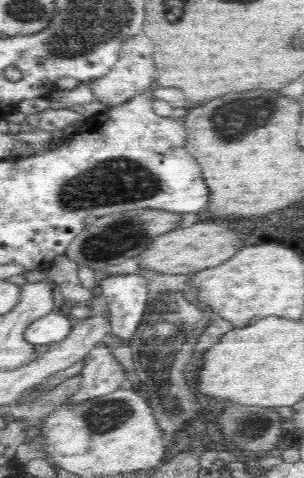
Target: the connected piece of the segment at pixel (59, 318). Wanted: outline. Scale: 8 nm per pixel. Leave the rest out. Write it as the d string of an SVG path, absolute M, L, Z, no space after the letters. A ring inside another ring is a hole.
M57 310L39 317L26 329L24 338L28 344L50 345L63 341L73 326L73 318Z

